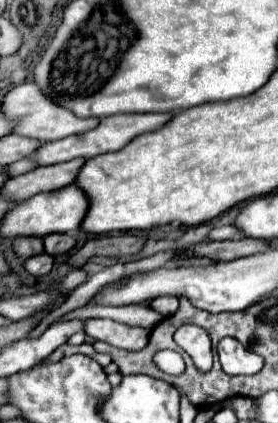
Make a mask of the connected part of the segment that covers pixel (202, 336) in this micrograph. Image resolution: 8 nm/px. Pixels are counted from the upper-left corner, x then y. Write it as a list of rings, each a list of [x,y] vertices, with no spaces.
[[[183,325],[175,333],[175,341],[183,351],[187,351],[191,355],[191,359],[195,361],[195,365],[201,371],[211,369],[211,363],[213,363],[211,339],[205,329],[201,329],[197,325]]]

